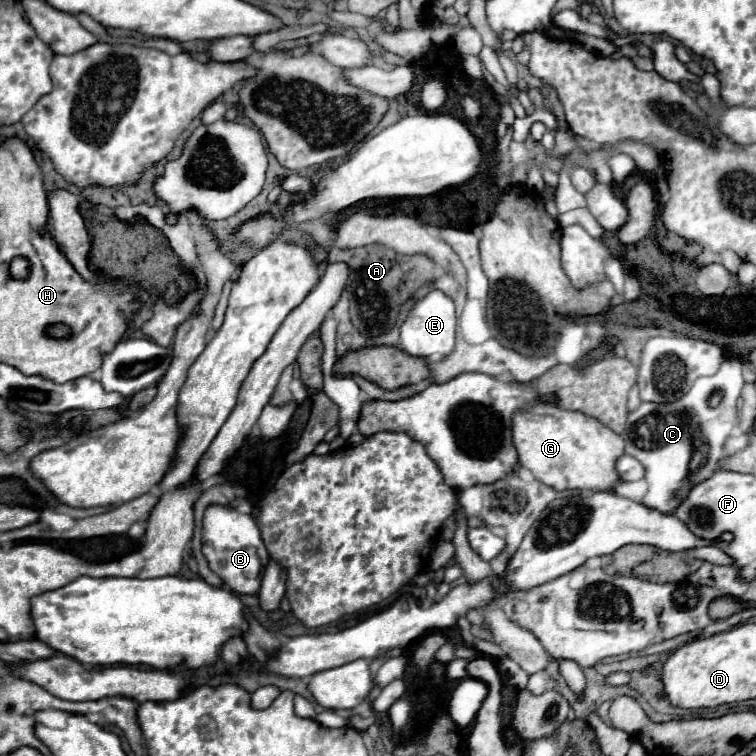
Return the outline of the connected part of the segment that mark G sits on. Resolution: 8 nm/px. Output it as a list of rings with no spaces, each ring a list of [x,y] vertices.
[[[535,404],[535,406],[529,406],[525,412],[517,412],[517,416],[513,416],[513,444],[515,444],[517,452],[519,452],[519,464],[521,464],[523,468],[527,468],[539,482],[543,482],[543,484],[547,484],[547,486],[551,486],[551,488],[555,488],[555,490],[559,490],[559,492],[563,492],[563,490],[595,490],[595,492],[601,490],[601,492],[611,492],[611,490],[621,482],[615,464],[617,464],[617,460],[625,454],[625,450],[623,450],[623,448],[625,448],[623,436],[621,436],[621,434],[615,434],[611,428],[607,428],[605,424],[601,424],[599,420],[595,420],[595,418],[591,418],[591,416],[585,416],[583,412],[563,410],[563,408],[557,408],[555,404]]]

